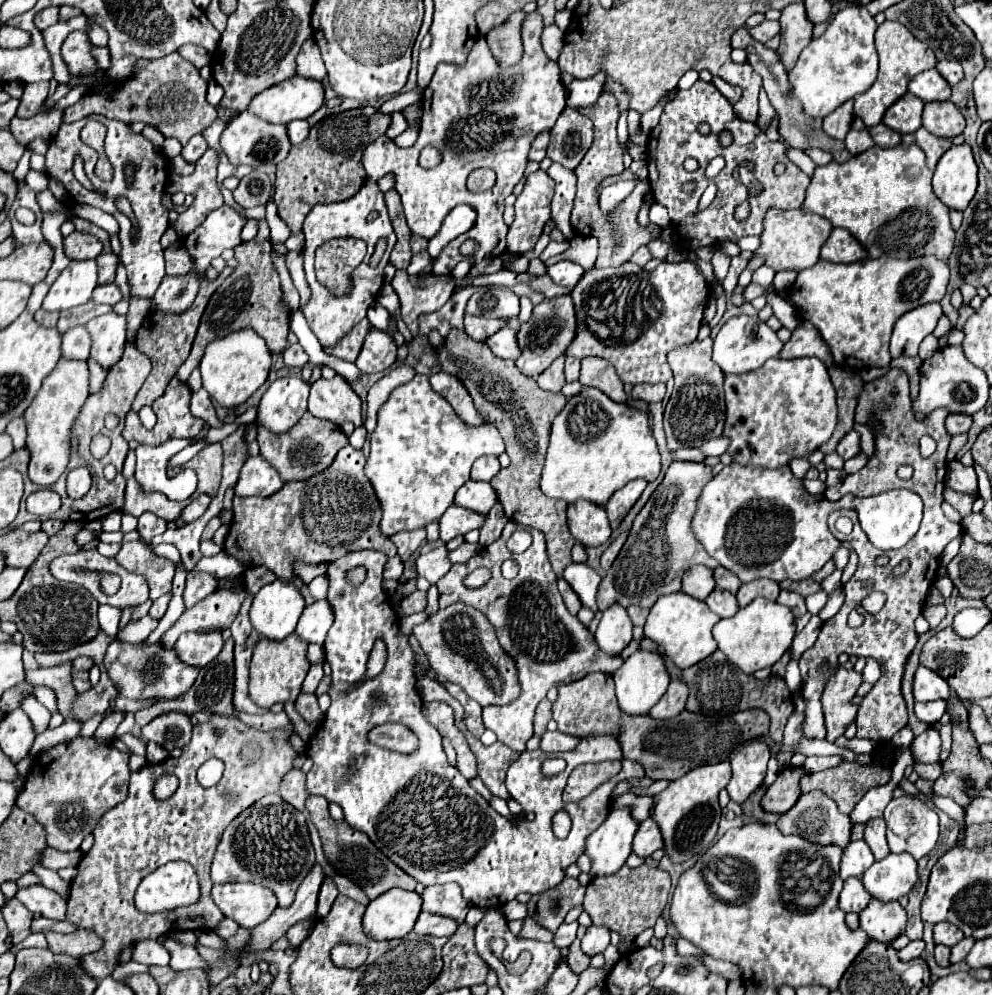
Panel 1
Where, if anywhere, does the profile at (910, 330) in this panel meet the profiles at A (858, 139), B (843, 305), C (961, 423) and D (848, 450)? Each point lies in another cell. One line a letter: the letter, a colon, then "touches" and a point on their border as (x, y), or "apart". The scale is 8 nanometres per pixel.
A: apart
B: touches (891, 334)
C: apart
D: apart

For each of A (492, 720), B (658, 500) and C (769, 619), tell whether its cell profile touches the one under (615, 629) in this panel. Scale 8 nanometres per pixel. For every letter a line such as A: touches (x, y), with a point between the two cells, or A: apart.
A: touches (602, 649)
B: touches (613, 605)
C: apart

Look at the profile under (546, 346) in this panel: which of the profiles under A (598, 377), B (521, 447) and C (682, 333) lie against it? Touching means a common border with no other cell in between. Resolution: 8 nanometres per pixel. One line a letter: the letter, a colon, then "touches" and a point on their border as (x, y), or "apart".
A: apart
B: touches (522, 372)
C: touches (576, 323)

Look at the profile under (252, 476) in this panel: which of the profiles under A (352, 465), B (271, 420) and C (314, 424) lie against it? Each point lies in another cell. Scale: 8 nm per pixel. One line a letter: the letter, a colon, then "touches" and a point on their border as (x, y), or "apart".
A: touches (261, 496)
B: apart
C: touches (272, 467)

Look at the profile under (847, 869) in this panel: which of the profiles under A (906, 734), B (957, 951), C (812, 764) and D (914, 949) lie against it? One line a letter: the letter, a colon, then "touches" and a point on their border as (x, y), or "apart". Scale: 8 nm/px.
A: apart
B: apart
C: apart
D: apart

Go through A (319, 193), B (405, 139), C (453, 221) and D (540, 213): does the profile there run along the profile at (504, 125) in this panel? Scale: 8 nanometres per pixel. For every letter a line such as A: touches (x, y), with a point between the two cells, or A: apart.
A: touches (364, 150)
B: touches (408, 146)
C: touches (461, 233)
D: touches (505, 238)

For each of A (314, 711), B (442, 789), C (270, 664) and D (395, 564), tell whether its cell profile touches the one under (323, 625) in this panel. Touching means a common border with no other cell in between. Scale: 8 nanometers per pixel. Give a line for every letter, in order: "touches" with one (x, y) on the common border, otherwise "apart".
A: apart
B: touches (333, 619)
C: touches (301, 637)
D: apart

